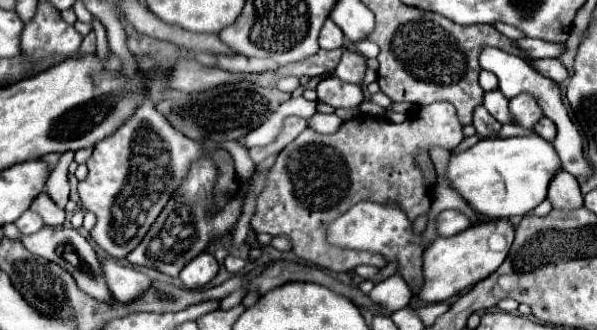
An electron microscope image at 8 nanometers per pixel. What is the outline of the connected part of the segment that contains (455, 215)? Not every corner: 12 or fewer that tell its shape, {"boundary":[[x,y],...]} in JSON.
{"boundary":[[444,210],[436,220],[438,236],[454,236],[470,226],[460,210]]}

